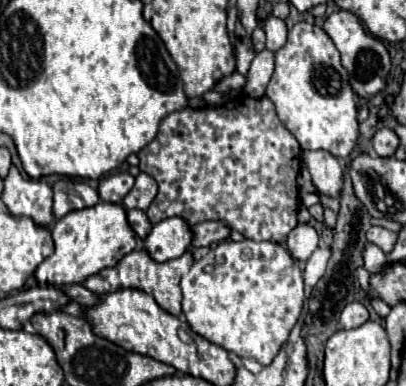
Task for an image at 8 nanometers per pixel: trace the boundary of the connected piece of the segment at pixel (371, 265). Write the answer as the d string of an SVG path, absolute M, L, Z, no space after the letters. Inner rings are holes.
M367 244L365 246L365 270L367 272L383 272L383 264L389 264L387 256L383 254L381 248L377 248L375 244Z

